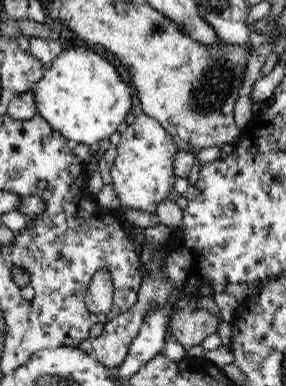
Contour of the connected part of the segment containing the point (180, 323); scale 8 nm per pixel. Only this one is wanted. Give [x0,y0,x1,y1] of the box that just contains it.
[170,307,220,350]

